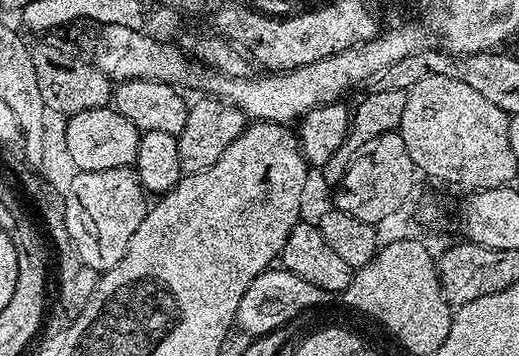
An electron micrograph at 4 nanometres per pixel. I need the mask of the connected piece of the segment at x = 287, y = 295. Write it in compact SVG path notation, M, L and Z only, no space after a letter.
M269 267L248 285L237 309L235 324L248 336L263 335L292 323L302 313L334 299L333 292L322 290L318 285L305 281L283 267Z

